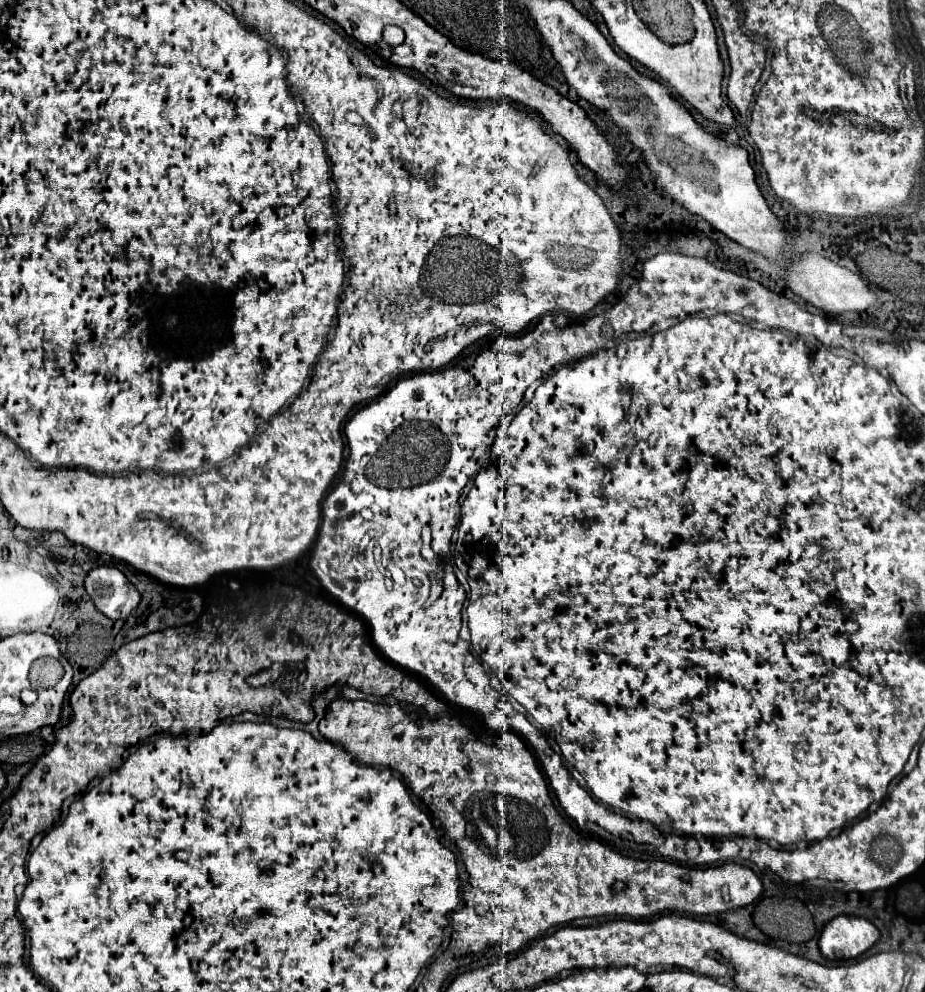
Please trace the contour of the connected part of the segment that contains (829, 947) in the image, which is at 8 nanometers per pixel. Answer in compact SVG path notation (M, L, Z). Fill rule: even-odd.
M840 915L824 927L818 945L826 959L854 959L868 951L878 937L878 929L868 919Z

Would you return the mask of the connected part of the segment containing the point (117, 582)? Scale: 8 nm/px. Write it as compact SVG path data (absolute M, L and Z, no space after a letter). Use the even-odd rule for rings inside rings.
M96 567L86 575L84 587L96 609L108 619L126 619L140 603L140 593L116 567Z

